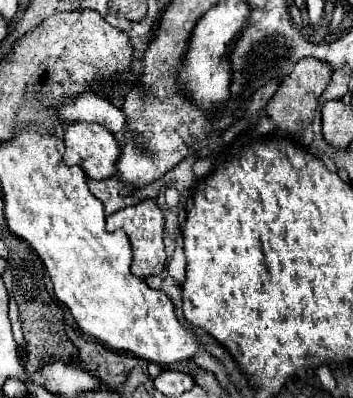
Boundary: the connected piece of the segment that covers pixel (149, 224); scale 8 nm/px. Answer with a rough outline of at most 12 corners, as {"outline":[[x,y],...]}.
{"outline":[[153,199],[107,217],[133,247],[131,271],[165,269],[163,211]]}

